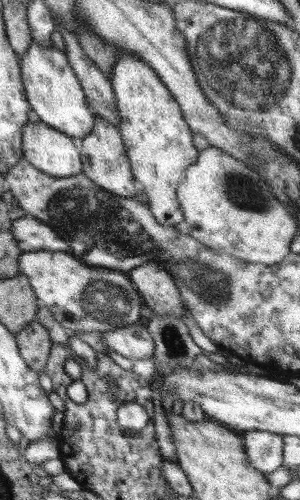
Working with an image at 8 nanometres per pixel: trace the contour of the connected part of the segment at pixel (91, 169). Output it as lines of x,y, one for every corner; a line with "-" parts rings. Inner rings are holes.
102,116
96,117
93,131
82,138
81,162
84,164
81,173
103,187
104,191
108,190
116,195
132,198
140,190
133,175
132,164
129,162
128,151
124,139
121,138
120,129

